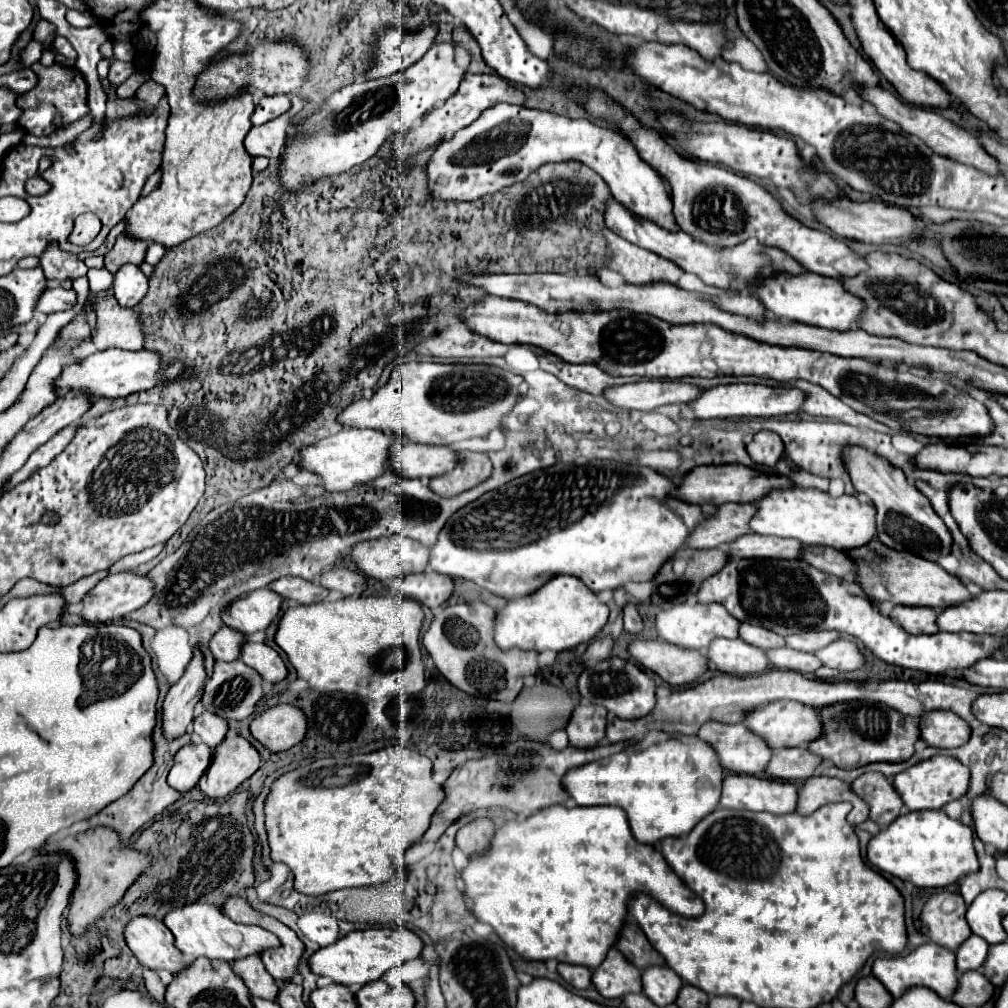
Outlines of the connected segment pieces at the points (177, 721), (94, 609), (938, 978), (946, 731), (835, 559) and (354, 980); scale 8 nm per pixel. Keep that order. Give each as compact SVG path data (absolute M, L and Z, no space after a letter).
M196 647L192 661L186 665L182 677L170 687L164 699L164 733L170 739L176 739L188 731L192 725L192 709L202 699L206 683L204 655Z
M122 571L102 579L88 597L84 597L84 609L80 613L90 623L118 621L144 607L152 597L154 583L146 575Z
M926 943L912 951L910 955L902 957L878 957L874 961L874 977L880 979L880 983L894 995L894 999L902 997L904 991L910 987L928 987L936 991L944 999L952 999L952 995L958 989L958 975L956 975L956 957L952 951L936 945L936 943Z
M928 711L920 719L922 739L930 747L954 749L970 739L970 725L952 711Z
M810 547L808 553L804 553L804 561L808 561L812 567L836 575L840 579L852 579L856 575L856 567L852 563L852 557L838 549L828 547Z
M370 927L364 931L352 931L340 941L336 941L336 945L328 945L316 951L310 957L310 967L316 975L326 975L334 983L344 983L352 991L358 991L366 983L378 981L392 967L398 967L410 959L420 957L422 949L424 949L422 939L406 927L392 927L392 929Z

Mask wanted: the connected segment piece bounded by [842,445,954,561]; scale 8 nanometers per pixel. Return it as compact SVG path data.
M846 447L842 461L856 491L864 493L878 511L878 539L898 551L910 551L928 561L938 561L952 551L952 535L944 521L936 515L930 501L906 479L904 471L890 465L882 455L864 447Z

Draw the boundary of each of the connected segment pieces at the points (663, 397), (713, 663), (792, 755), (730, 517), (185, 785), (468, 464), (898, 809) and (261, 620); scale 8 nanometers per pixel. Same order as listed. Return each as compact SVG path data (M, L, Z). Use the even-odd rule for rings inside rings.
M640 381L640 383L630 383L622 387L612 387L606 389L604 397L620 407L620 409L640 409L640 411L652 411L662 405L682 405L682 403L692 403L702 395L702 387L684 383L684 381Z
M716 639L706 655L710 669L730 675L754 675L770 667L766 653L742 639Z
M806 747L774 749L774 755L766 767L766 775L774 779L784 779L784 781L808 779L822 763L824 759L820 755L810 753Z
M724 503L716 513L698 525L690 535L690 545L698 549L728 547L738 537L750 533L750 519L756 515L754 503Z
M190 743L182 747L176 757L174 765L168 773L168 783L180 793L186 793L194 789L202 777L202 773L208 769L212 759L212 751L204 743Z
M460 453L460 465L456 465L454 473L440 475L430 479L430 489L440 497L456 497L474 485L484 483L492 475L492 463L482 453Z
M864 773L854 783L852 789L870 805L870 819L880 827L890 825L904 811L904 803L890 779L882 773Z
M256 589L236 599L230 609L222 611L222 621L244 635L252 635L268 629L268 625L278 617L282 601L282 595L272 589Z

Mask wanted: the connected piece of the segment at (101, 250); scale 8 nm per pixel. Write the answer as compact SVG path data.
M120 221L120 225L116 225L116 227L108 233L106 241L104 241L92 255L106 255L106 253L112 249L112 245L114 245L114 241L116 241L116 237L118 237L120 233L124 233L124 221Z

